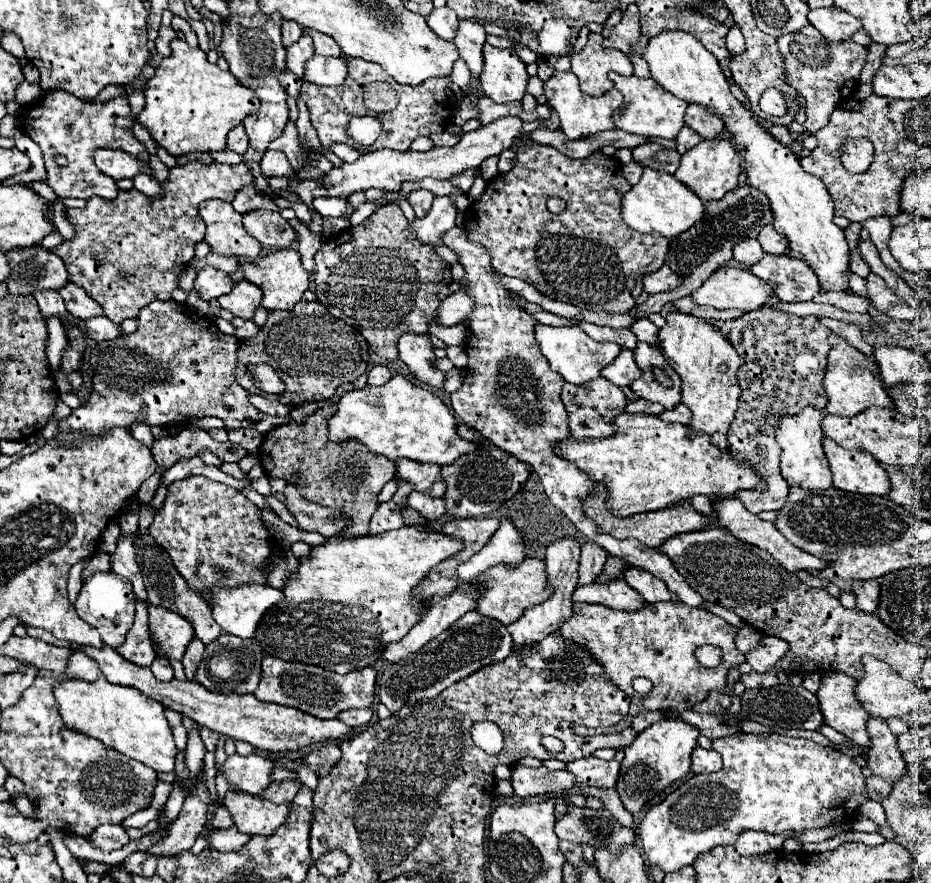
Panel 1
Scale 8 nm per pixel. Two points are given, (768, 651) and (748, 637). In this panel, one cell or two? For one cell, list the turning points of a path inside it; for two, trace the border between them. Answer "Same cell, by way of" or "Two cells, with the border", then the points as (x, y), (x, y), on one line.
Two cells, with the border (746, 655), (750, 654), (752, 651), (756, 651), (756, 649), (759, 646), (761, 646), (762, 641), (764, 640), (764, 635)

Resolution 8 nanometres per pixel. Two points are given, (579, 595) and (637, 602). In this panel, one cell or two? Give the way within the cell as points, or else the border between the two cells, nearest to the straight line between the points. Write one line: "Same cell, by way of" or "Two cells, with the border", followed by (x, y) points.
Same cell, by way of (609, 598)

